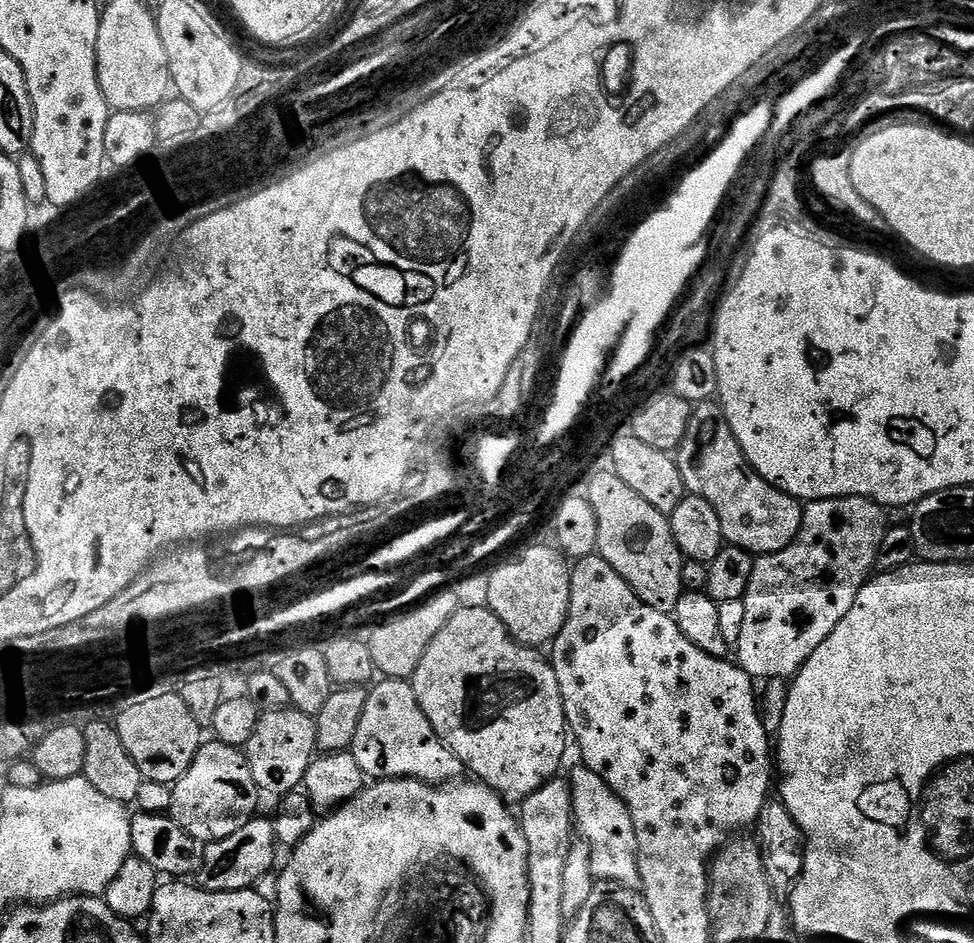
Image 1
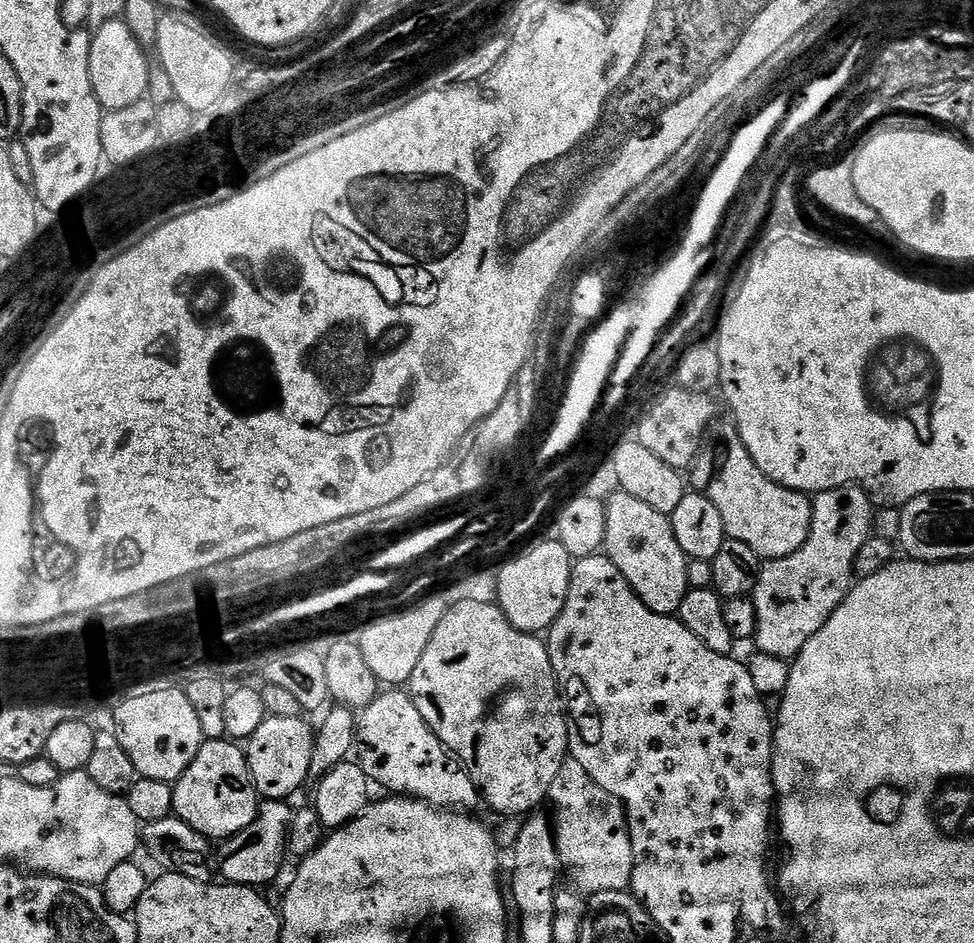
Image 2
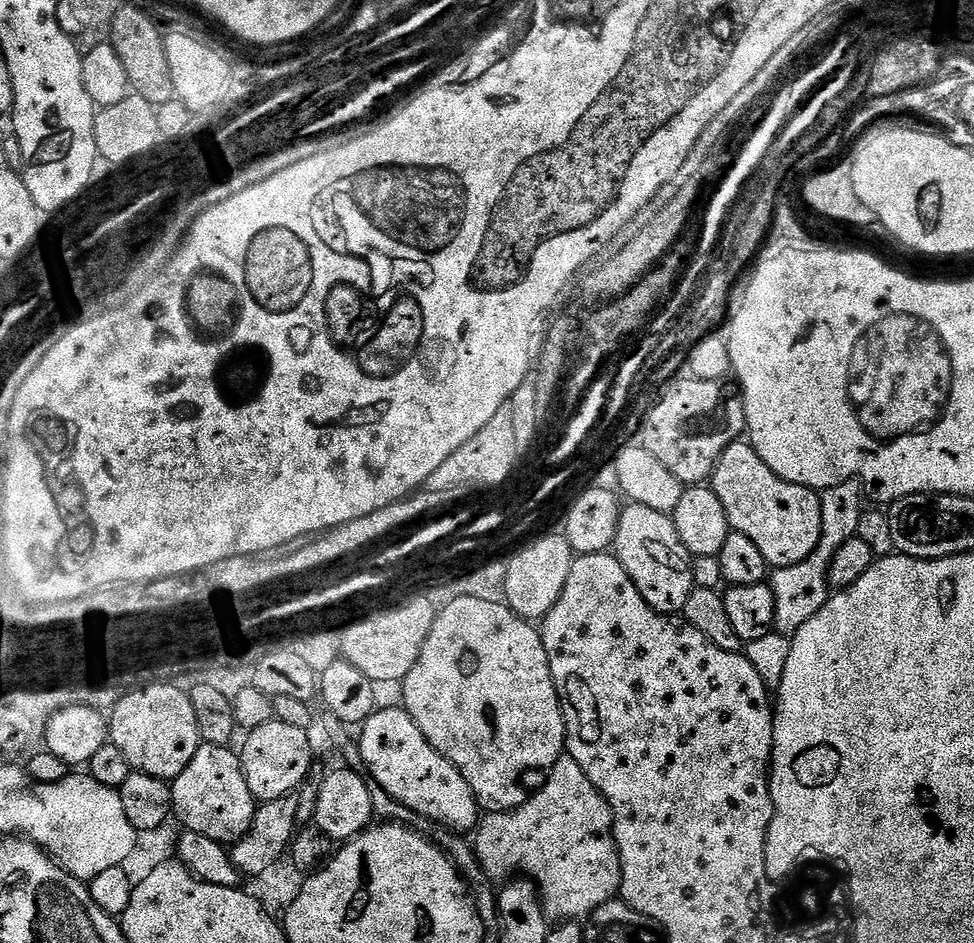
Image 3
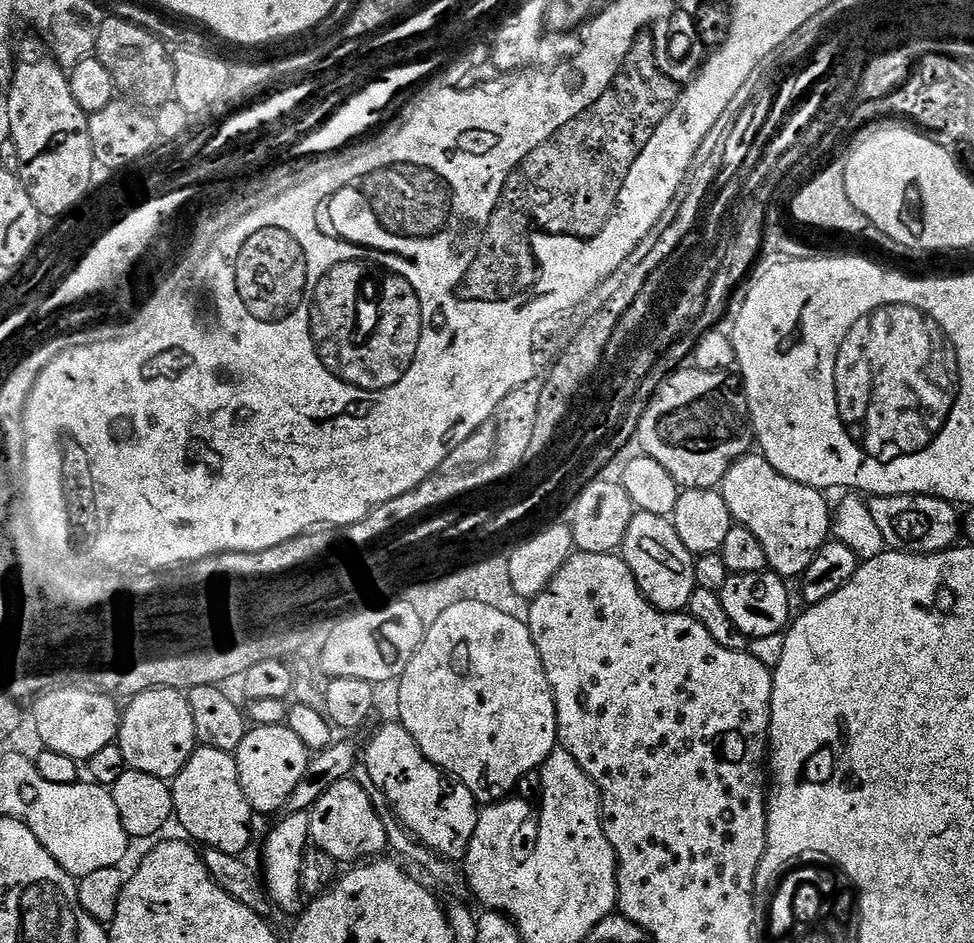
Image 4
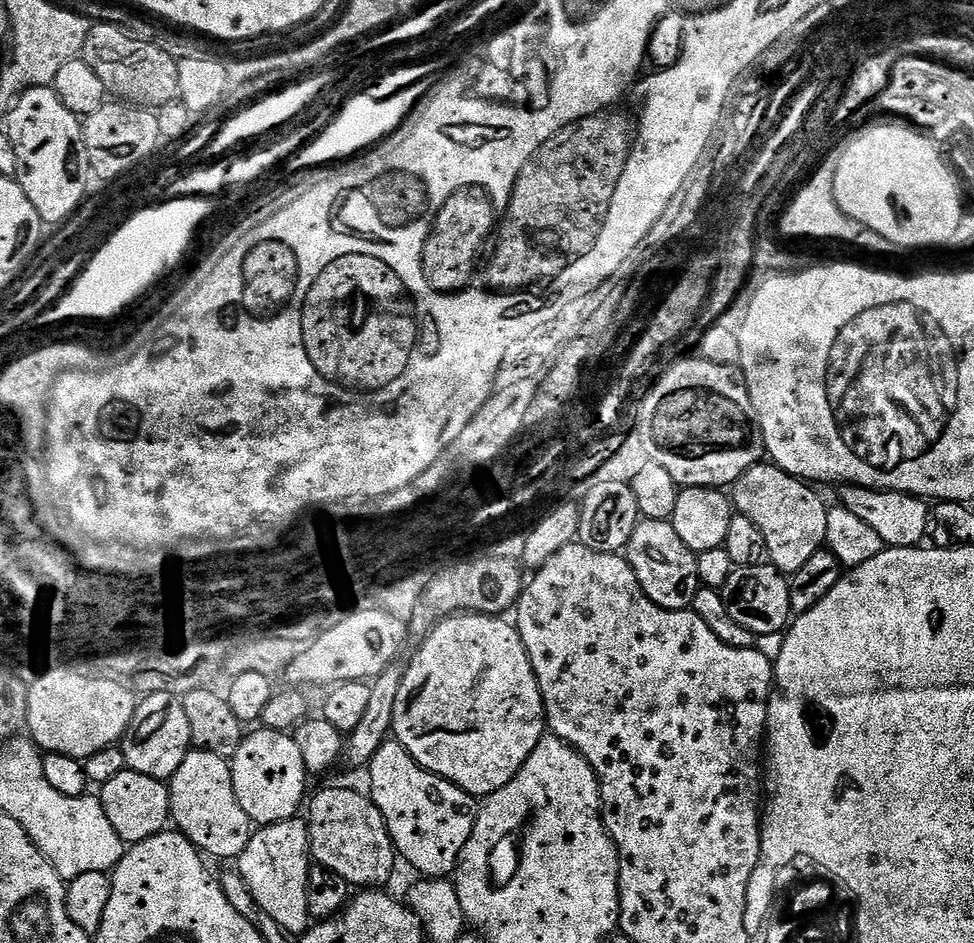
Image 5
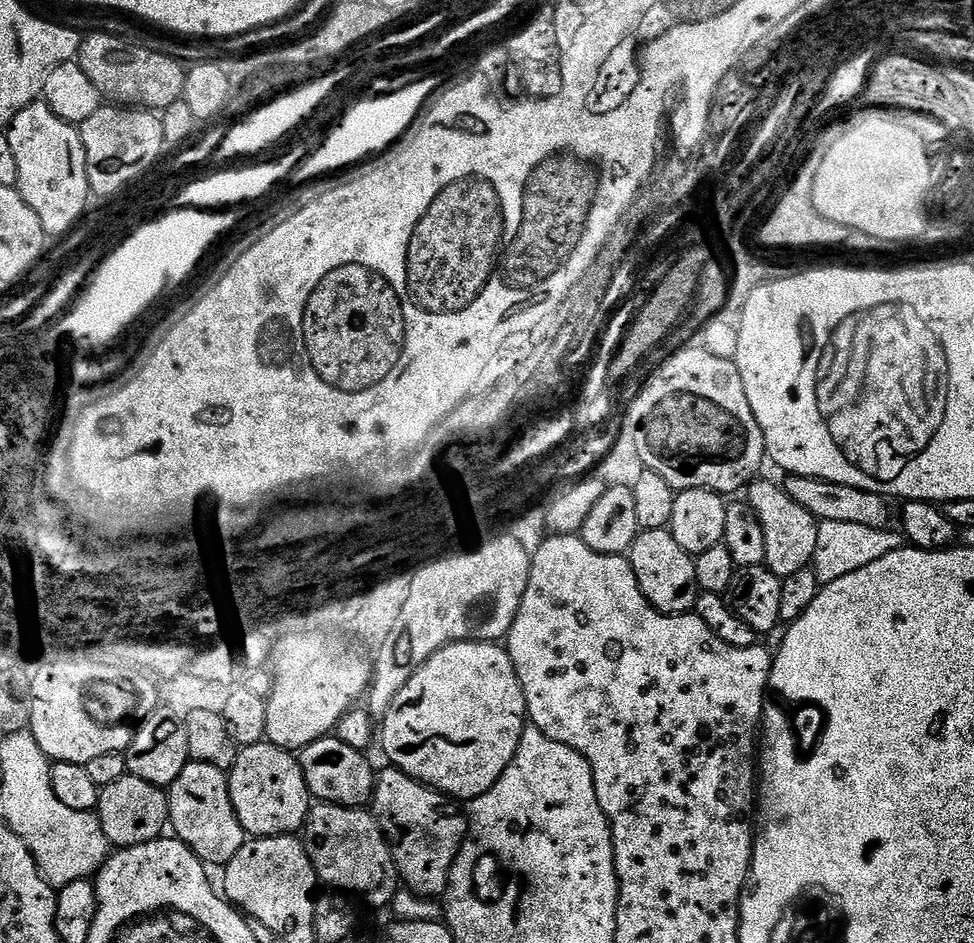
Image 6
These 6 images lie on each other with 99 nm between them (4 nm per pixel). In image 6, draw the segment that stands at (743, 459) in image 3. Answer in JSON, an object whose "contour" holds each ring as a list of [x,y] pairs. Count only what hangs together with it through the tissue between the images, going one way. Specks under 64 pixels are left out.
{"contour":[[[757,479],[747,489],[746,500],[762,522],[762,534],[766,534],[767,568],[781,578],[798,574],[798,570],[811,565],[814,546],[818,546],[820,525],[816,517],[810,514],[810,510],[806,510],[793,496],[786,494],[779,483],[764,479]]]}

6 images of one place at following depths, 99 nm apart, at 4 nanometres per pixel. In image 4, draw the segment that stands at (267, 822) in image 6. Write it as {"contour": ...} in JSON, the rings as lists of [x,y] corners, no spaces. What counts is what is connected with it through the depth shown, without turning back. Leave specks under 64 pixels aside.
{"contour":[[[287,723],[274,726],[252,726],[242,738],[242,746],[235,752],[238,778],[253,813],[276,812],[285,807],[294,794],[310,759],[308,747],[290,730]]]}

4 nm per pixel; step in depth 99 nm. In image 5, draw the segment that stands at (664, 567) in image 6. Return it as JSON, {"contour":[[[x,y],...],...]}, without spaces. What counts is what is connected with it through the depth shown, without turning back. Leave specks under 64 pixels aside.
{"contour":[[[641,519],[640,525],[634,530],[626,549],[628,565],[634,570],[642,590],[659,608],[664,608],[668,612],[682,612],[691,609],[694,594],[702,586],[698,578],[696,557],[697,553],[689,550],[686,542],[682,542],[682,538],[678,538],[678,530],[674,530],[671,520]]]}

